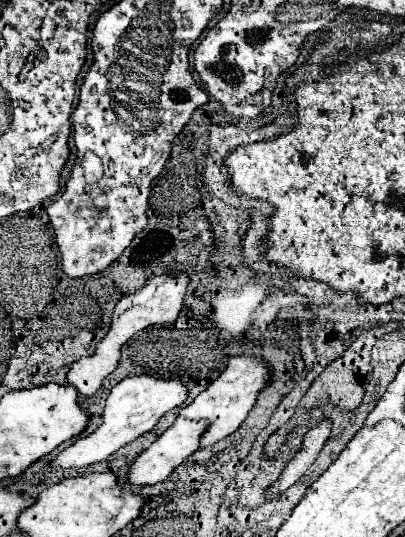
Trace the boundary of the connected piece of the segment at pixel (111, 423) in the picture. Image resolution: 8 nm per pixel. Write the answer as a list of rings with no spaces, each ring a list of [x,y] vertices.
[[[131,376],[121,380],[113,386],[111,394],[107,396],[107,404],[103,410],[103,420],[93,434],[77,438],[71,446],[59,452],[53,460],[53,468],[85,468],[95,462],[107,460],[113,452],[117,452],[127,442],[133,442],[143,432],[153,430],[155,422],[173,410],[175,406],[183,404],[187,398],[187,388],[179,380],[161,380],[151,376]]]

